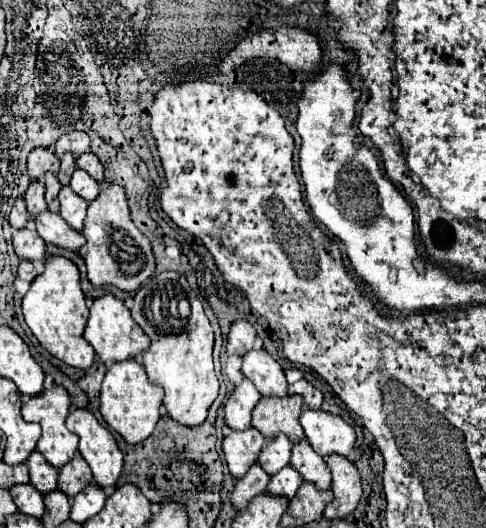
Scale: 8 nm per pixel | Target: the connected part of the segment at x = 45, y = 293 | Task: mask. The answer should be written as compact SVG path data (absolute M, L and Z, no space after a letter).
M48 258L44 274L30 284L22 300L22 312L28 328L48 354L78 370L88 370L94 364L94 350L82 336L88 320L88 306L80 288L80 272L70 260Z

